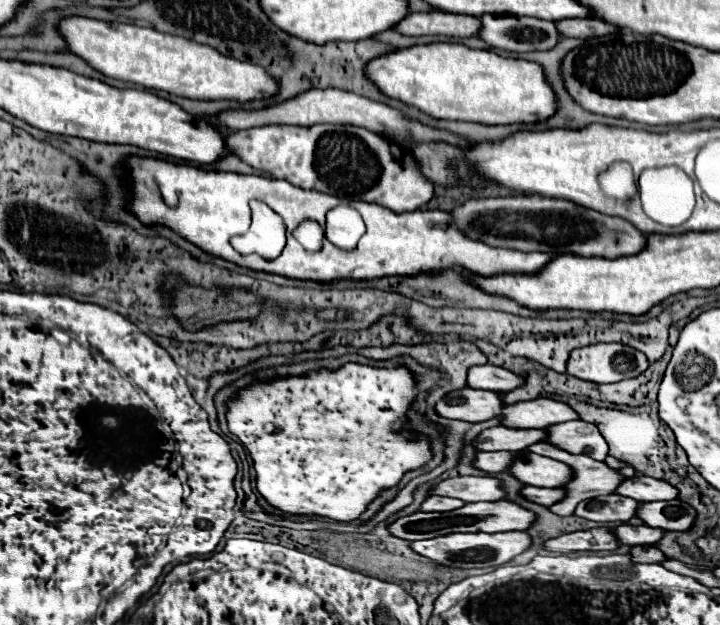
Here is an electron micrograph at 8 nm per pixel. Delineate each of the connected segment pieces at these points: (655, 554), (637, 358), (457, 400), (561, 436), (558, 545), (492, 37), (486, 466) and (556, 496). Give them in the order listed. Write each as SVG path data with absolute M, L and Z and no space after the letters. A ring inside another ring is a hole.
M632 546L630 556L632 556L632 562L648 562L648 564L666 560L666 556L654 546Z
M592 344L576 348L568 360L568 374L596 384L620 382L640 376L650 366L648 358L624 344Z
M460 388L452 390L444 398L440 398L434 406L438 416L448 420L464 420L464 422L484 422L502 414L504 404L496 392Z
M582 420L552 424L552 428L546 430L544 442L570 454L588 454L598 462L604 462L608 456L608 444L604 442L598 428Z
M594 528L584 532L572 532L556 536L542 546L548 552L558 554L572 554L572 552L594 552Z
M482 16L480 38L508 52L552 50L560 42L556 24L526 16Z
M478 452L472 466L482 472L494 474L494 472L504 472L514 458L516 458L514 452Z
M524 486L522 490L520 490L520 494L526 498L526 500L530 500L530 502L534 502L534 504L540 504L540 506L552 506L552 504L556 504L556 502L560 502L562 498L564 498L564 492L562 492L562 488L536 488L536 486Z

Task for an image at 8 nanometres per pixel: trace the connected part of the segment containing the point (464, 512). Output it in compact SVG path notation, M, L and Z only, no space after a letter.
M496 500L496 502L474 502L464 504L458 510L452 512L414 512L410 516L402 516L396 522L388 524L388 530L392 536L402 540L428 540L432 536L446 536L452 532L510 532L510 530L528 530L528 526L534 522L534 514L524 510L522 506L508 502L508 500Z

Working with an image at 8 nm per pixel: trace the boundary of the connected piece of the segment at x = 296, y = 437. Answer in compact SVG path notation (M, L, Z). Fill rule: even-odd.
M346 364L334 372L320 370L304 378L280 378L268 384L254 382L228 404L228 428L248 448L258 474L256 488L272 506L290 514L316 514L350 522L376 498L384 488L384 480L400 480L404 472L430 460L428 440L410 440L408 434L402 432L404 414L414 396L416 382L406 368L390 370Z

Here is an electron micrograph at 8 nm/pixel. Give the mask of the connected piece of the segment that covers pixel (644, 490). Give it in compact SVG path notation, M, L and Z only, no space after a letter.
M632 476L618 484L616 492L620 496L628 496L636 502L652 502L652 500L672 500L678 496L678 490L664 480L652 480L648 476Z

